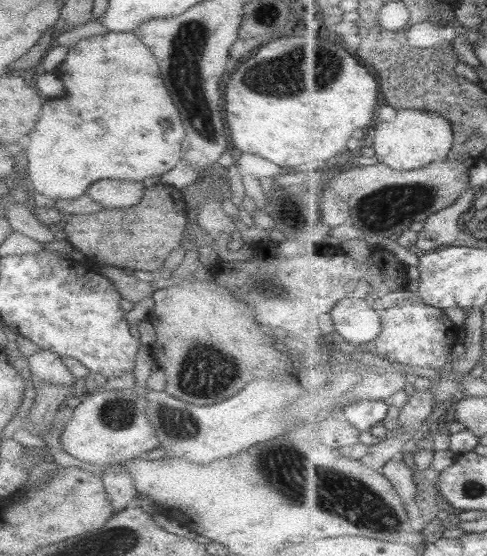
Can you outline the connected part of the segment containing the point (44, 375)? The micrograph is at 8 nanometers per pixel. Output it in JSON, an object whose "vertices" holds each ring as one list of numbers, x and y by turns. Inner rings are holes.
{"vertices":[[40,348,28,358,30,369,39,381,65,387,74,385,76,378,68,371,58,353]]}

